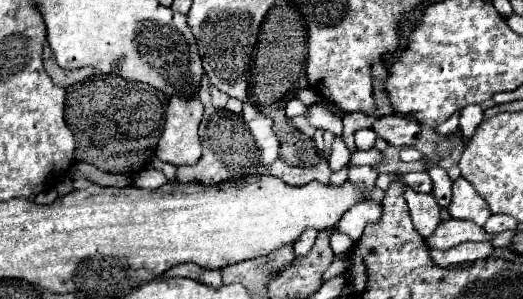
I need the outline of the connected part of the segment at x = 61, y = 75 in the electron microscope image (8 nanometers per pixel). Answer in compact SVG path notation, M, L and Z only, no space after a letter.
M44 44L44 68L46 68L48 76L54 80L54 84L58 84L62 88L68 88L72 84L84 82L84 80L88 80L94 74L92 68L78 68L78 70L64 70L64 68L60 68L56 64L54 54L52 54L48 44Z

